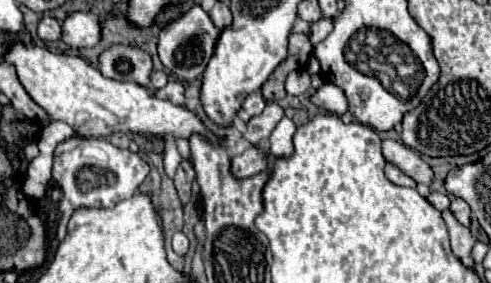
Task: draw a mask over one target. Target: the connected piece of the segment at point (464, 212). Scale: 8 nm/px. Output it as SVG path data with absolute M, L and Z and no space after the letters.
M451 198L451 206L449 206L449 210L453 212L453 216L457 218L457 222L459 222L459 224L469 226L471 208L467 206L467 202L465 202L465 200L461 200L461 198Z

